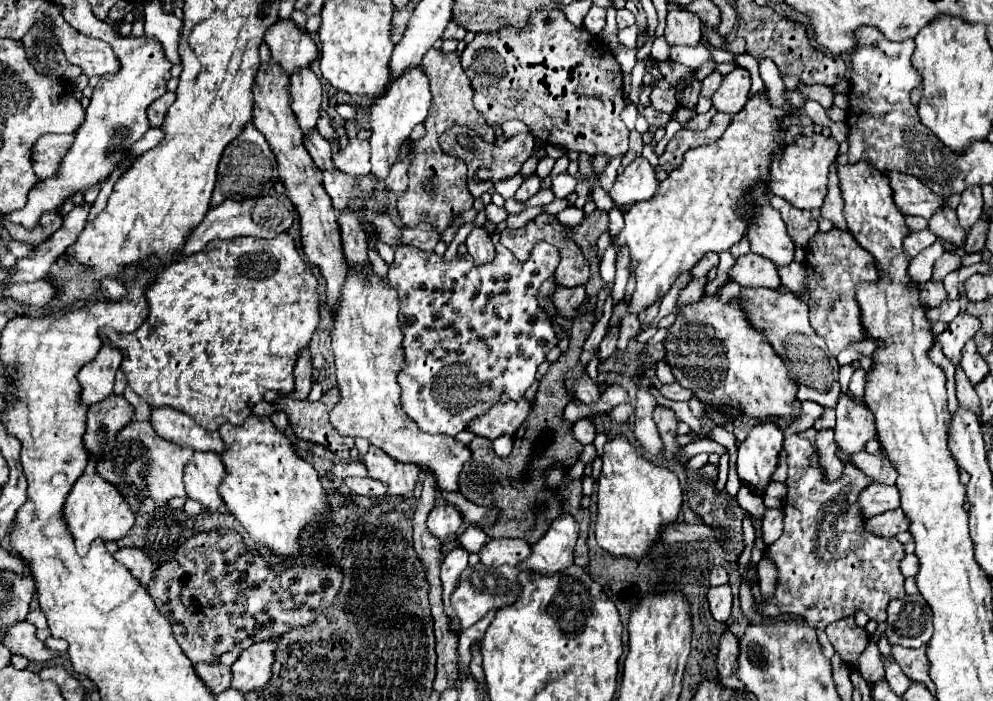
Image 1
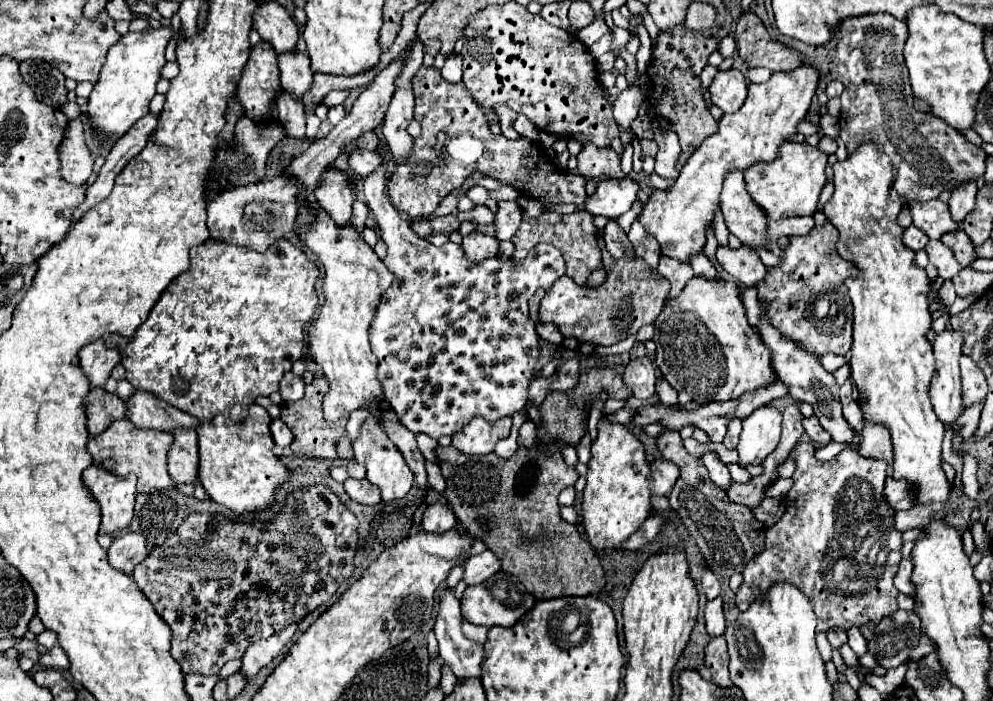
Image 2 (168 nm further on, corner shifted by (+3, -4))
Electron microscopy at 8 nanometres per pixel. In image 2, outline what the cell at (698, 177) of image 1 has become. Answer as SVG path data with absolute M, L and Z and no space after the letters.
M802 66L792 72L774 72L772 78L766 84L750 84L748 86L748 98L744 106L734 114L724 114L718 122L718 132L710 138L706 138L700 148L688 158L686 166L680 170L680 176L672 182L666 190L654 190L648 202L644 204L638 222L644 226L646 234L652 234L660 244L660 254L666 258L674 258L680 262L690 262L694 254L700 254L706 244L706 234L710 228L714 228L714 214L720 208L720 190L726 174L734 170L746 170L756 162L772 162L778 158L780 146L788 140L788 136L794 136L798 130L798 122L808 114L812 96L818 86L818 70L812 66Z

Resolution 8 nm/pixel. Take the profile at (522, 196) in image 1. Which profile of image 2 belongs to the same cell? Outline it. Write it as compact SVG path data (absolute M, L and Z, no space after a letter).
M498 202L498 214L494 216L498 240L510 240L522 224L522 208L518 202Z

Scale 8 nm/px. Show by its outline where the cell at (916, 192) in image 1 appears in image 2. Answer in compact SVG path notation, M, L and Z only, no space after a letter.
M938 198L926 202L906 202L906 206L912 214L914 226L918 226L932 240L940 240L942 234L958 228L958 224L954 224L954 220L950 218L948 204Z

